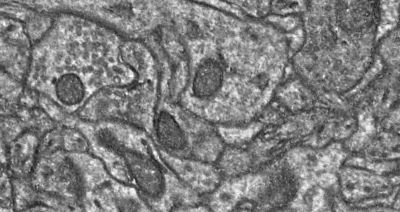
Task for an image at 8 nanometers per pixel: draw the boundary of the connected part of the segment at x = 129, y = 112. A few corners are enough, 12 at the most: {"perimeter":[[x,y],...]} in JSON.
{"perimeter":[[124,39],[121,60],[135,82],[108,86],[77,115],[124,121],[151,135],[159,65],[141,40]]}

